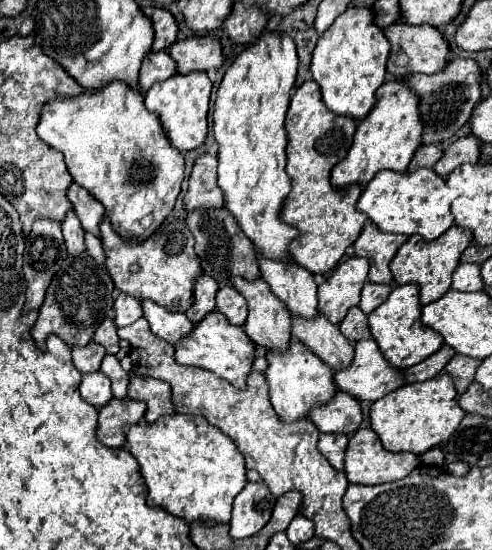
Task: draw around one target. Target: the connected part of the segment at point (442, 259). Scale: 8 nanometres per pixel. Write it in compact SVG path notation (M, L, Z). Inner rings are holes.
M452 225L446 233L442 233L434 241L424 241L422 237L414 235L408 237L408 241L398 249L390 263L390 271L394 275L396 285L406 285L406 283L416 283L420 287L420 303L428 305L436 299L440 299L448 289L450 289L450 277L452 271L456 269L462 251L472 243L472 231Z

